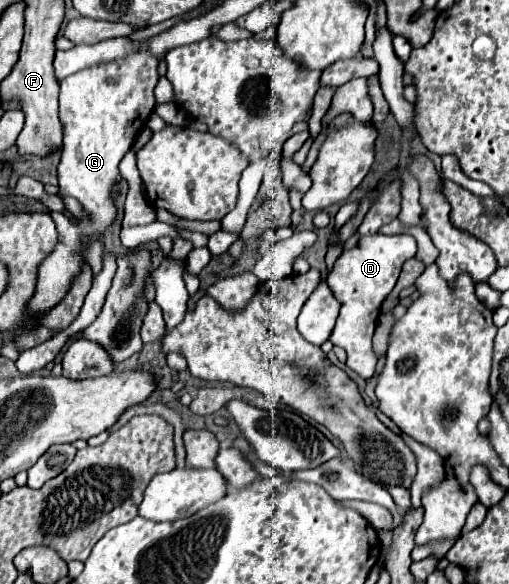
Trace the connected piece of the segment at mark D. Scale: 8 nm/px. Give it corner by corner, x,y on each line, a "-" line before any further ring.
412,235
360,237
356,247
342,251
332,271
328,273
326,283
332,295
340,301
340,315
338,315
330,341
348,353
346,365
354,373
358,373
362,379
370,379
378,363
372,351
372,335
374,335
378,313
380,313
380,305
388,297
388,293
394,289
402,263
414,255
416,255
416,239

